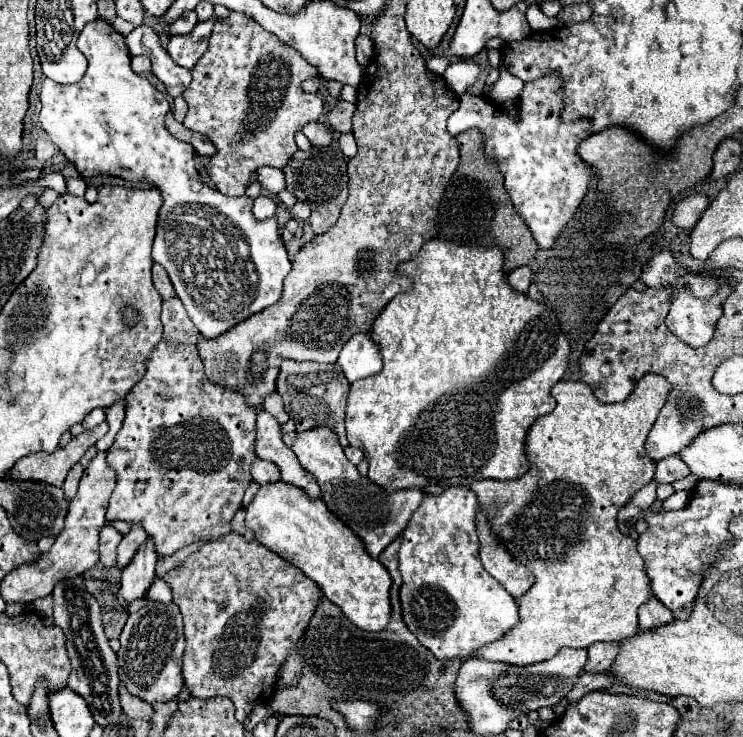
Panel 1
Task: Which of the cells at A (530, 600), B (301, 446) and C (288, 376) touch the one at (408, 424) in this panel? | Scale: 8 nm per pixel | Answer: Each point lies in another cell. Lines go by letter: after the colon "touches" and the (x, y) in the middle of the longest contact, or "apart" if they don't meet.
A: touches (524, 441)
B: touches (394, 491)
C: touches (344, 415)

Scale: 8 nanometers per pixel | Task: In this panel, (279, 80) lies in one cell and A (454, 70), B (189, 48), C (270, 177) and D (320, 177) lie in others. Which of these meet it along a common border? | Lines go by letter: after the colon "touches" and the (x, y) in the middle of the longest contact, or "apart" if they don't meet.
A: apart
B: touches (207, 46)
C: touches (266, 165)
D: touches (289, 159)

